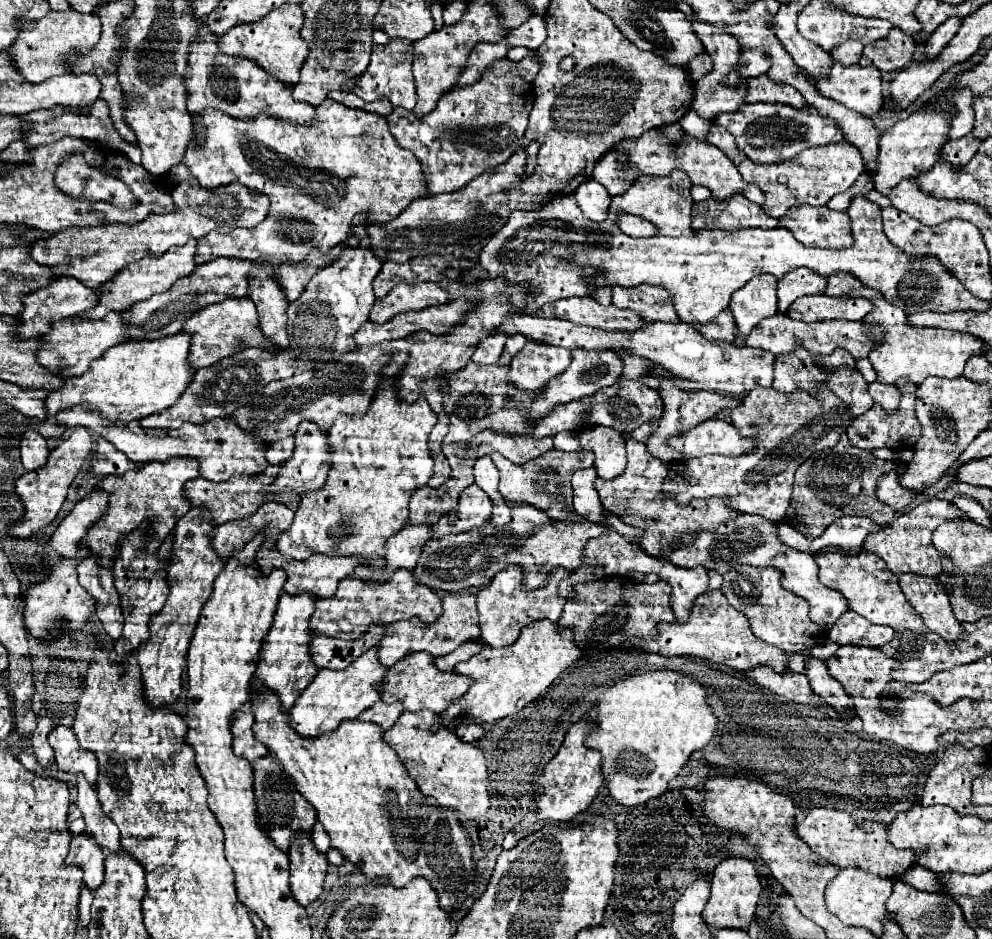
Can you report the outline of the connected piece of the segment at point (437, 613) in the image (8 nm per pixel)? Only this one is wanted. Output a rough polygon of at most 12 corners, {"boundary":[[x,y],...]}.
{"boundary":[[394,572],[386,584],[348,576],[318,598],[314,636],[356,640],[374,624],[442,616],[440,596]]}

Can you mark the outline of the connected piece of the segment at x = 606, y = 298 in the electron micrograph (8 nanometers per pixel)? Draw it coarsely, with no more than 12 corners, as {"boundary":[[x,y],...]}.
{"boundary":[[610,286],[592,288],[592,298],[604,306],[612,304]]}

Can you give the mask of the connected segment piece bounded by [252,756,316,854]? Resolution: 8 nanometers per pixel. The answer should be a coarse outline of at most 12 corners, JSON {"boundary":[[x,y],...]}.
{"boundary":[[270,756],[252,764],[258,824],[288,854],[314,806]]}

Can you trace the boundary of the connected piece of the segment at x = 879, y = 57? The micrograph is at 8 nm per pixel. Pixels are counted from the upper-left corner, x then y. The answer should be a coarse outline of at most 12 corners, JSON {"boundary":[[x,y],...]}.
{"boundary":[[892,28],[864,46],[858,64],[902,70],[916,50],[912,36]]}

